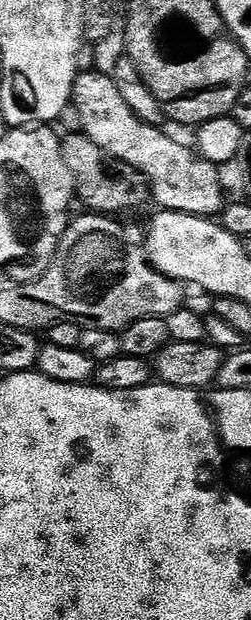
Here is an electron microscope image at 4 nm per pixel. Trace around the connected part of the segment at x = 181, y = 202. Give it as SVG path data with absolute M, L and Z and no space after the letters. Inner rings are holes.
M76 73L75 87L71 93L82 133L109 156L141 172L147 180L153 202L155 198L156 207L182 214L218 215L225 205L223 182L219 179L220 167L199 157L190 145L182 146L169 135L162 134L159 126L151 126L133 116L125 100L121 100L121 92L117 92L117 84L113 84L111 75L83 73Z

